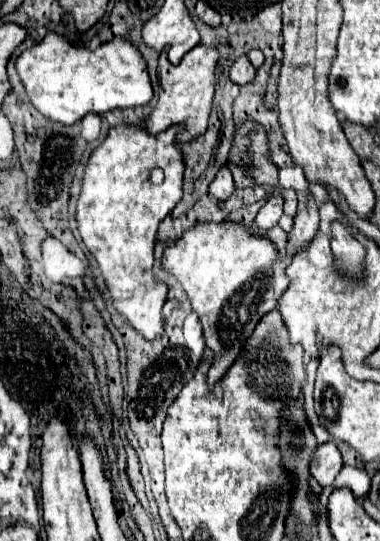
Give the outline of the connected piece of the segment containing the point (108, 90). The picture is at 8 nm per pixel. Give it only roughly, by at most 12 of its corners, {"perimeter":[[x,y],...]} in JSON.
{"perimeter":[[48,32],[16,70],[38,112],[74,124],[152,100],[122,36]]}

